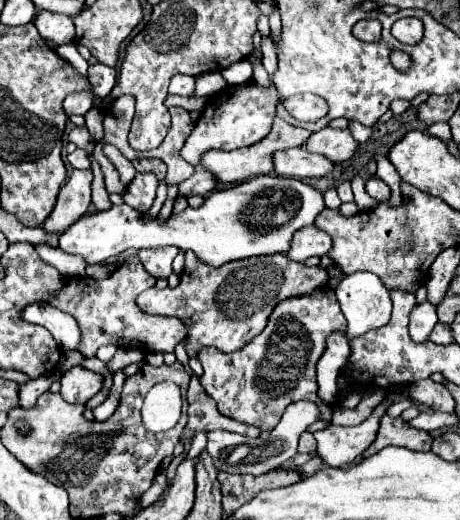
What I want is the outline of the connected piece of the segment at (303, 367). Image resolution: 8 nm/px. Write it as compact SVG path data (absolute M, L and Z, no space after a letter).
M318 287L310 295L278 303L266 329L240 351L224 355L216 347L204 347L198 355L204 367L200 383L216 401L222 415L254 425L260 431L272 431L284 409L300 399L318 403L322 417L330 419L330 405L322 403L316 395L316 363L324 353L324 341L342 329L346 329L346 323L334 291L330 287Z

